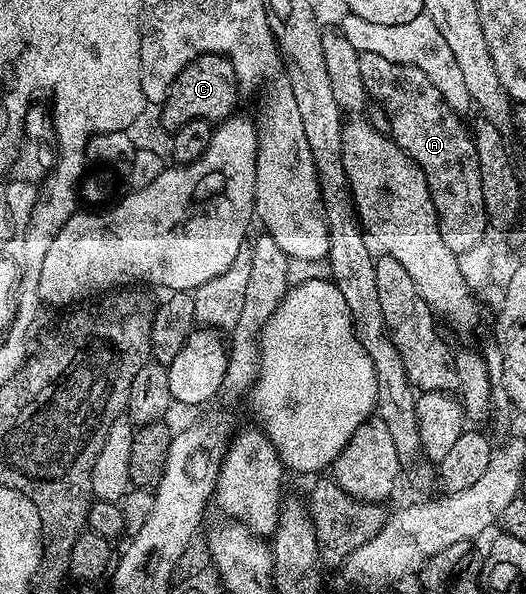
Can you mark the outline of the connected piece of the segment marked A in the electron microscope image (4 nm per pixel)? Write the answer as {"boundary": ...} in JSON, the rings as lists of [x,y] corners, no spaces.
{"boundary":[[[363,52],[359,56],[359,69],[370,99],[382,106],[383,112],[390,120],[390,135],[393,141],[404,154],[415,160],[415,164],[419,164],[427,180],[439,220],[439,232],[443,232],[447,248],[451,248],[451,252],[462,254],[482,245],[484,238],[481,237],[485,234],[485,226],[487,230],[487,219],[483,200],[483,180],[479,176],[479,156],[475,152],[470,127],[461,123],[462,119],[445,102],[439,88],[435,88],[435,84],[431,84],[431,80],[427,80],[427,76],[419,72],[419,68],[395,64],[375,52]]]}

